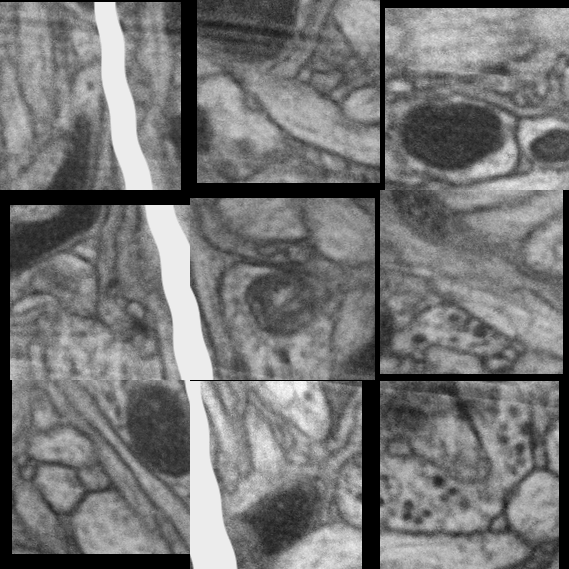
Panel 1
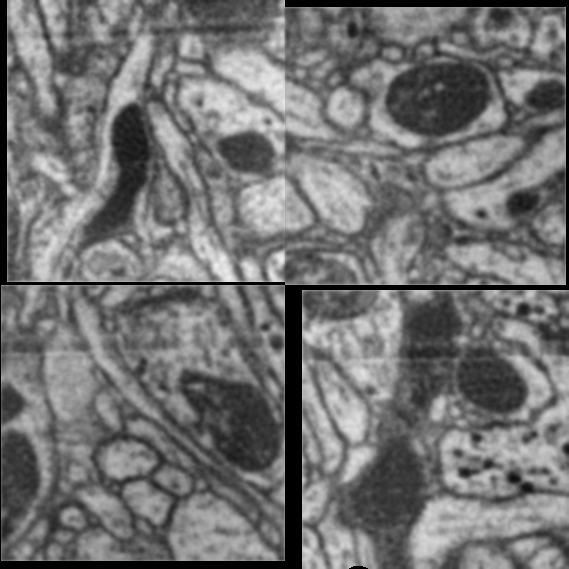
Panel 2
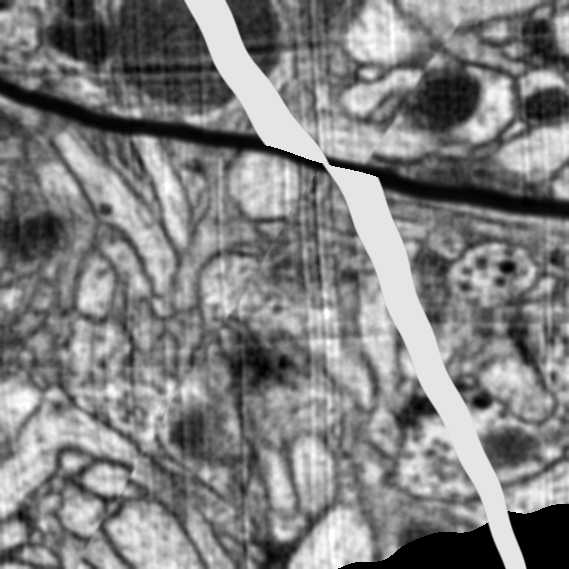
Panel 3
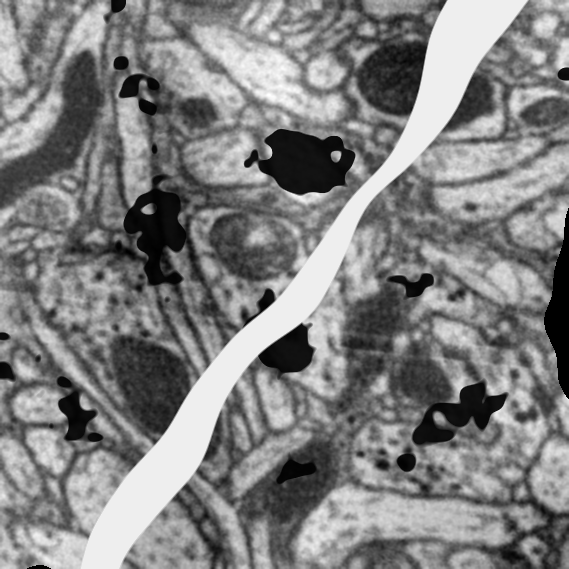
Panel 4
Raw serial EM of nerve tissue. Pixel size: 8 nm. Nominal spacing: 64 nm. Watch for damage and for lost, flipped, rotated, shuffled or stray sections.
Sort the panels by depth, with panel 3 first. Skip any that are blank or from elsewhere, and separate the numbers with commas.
3, 1, 4, 2

